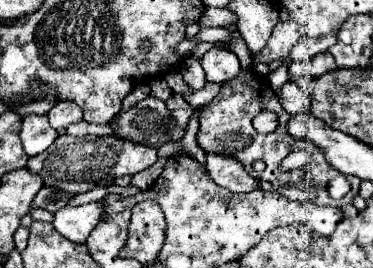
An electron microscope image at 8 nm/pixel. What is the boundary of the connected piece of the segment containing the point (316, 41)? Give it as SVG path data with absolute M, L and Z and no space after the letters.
M328 34L328 36L322 36L322 38L302 36L290 52L290 62L306 62L316 54L326 52L334 44L334 38L336 38L336 34Z

